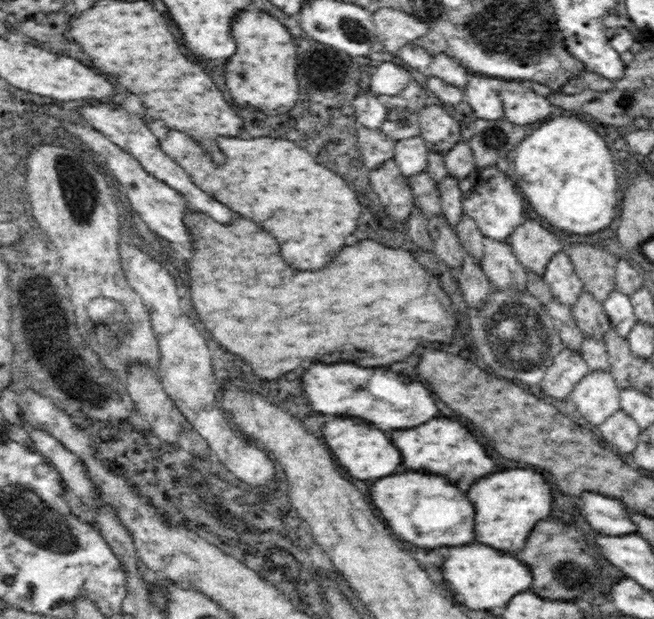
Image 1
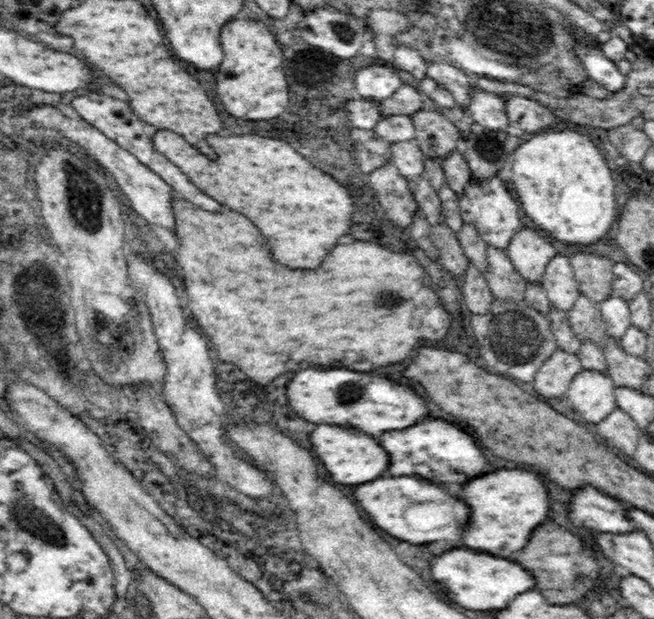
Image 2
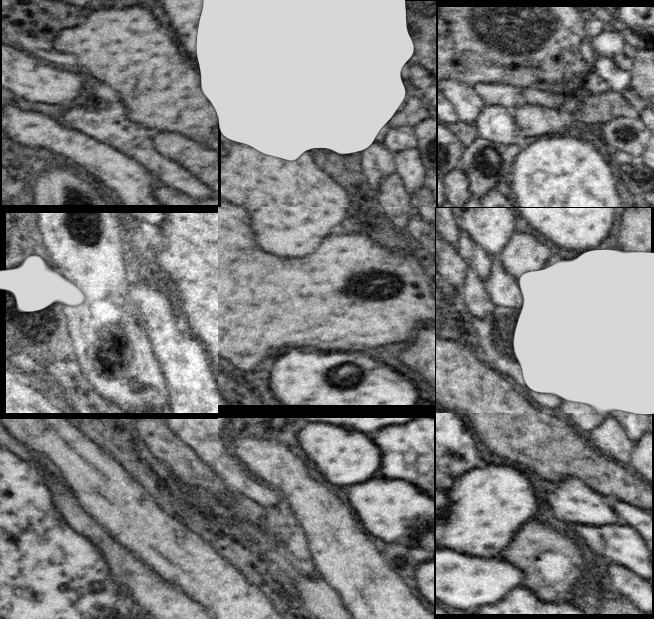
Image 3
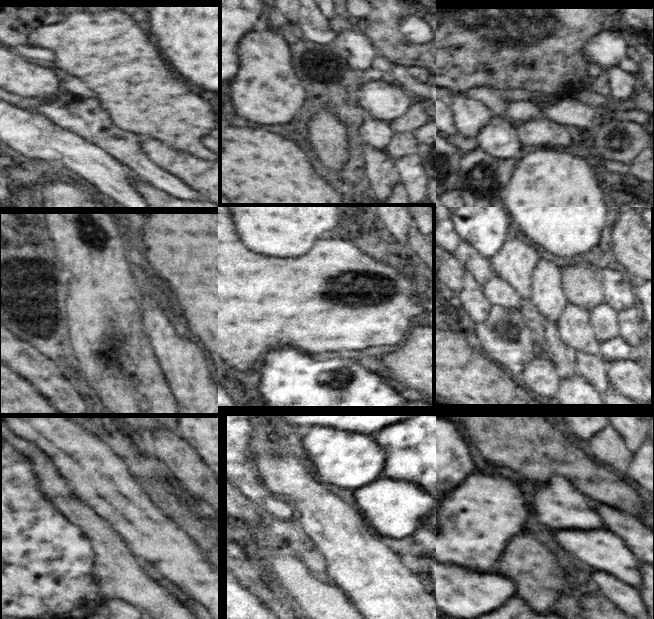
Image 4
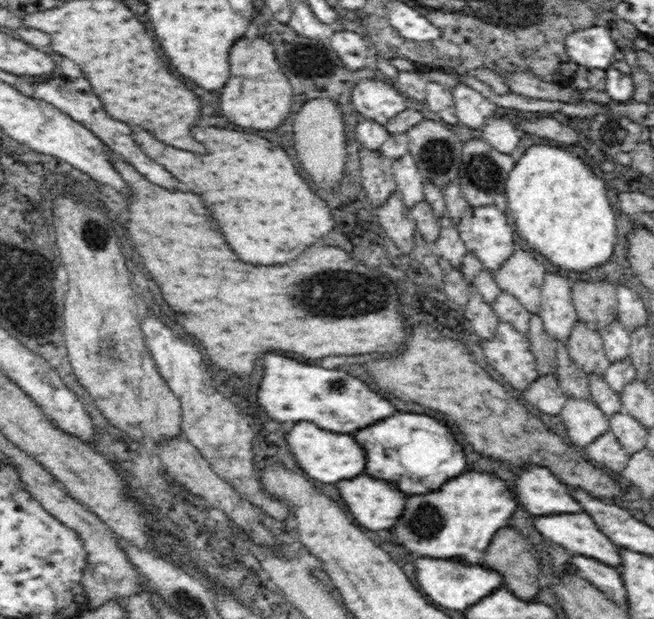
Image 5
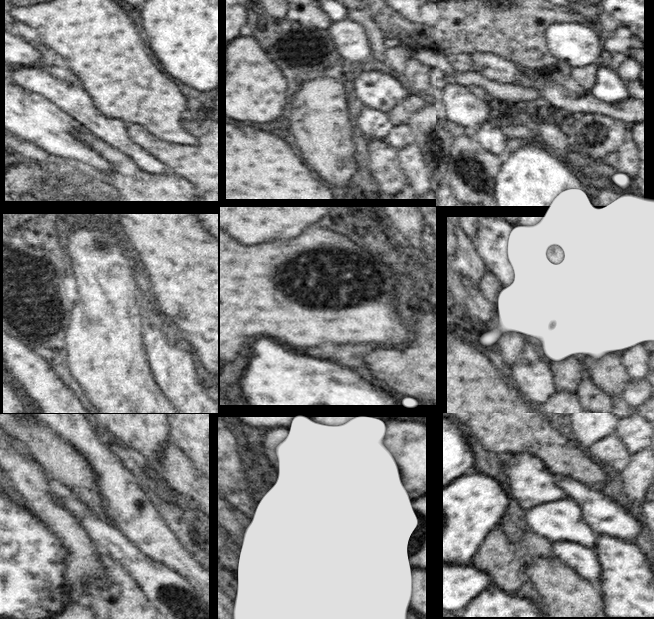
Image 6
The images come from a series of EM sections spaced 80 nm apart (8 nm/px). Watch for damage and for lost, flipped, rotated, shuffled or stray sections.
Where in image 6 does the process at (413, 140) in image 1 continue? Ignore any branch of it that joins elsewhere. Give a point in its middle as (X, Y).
(417, 172)

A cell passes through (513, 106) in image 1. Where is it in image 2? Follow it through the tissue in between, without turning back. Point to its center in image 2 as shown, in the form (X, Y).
(524, 114)

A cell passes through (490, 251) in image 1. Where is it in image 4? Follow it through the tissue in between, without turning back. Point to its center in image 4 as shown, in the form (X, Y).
(499, 291)

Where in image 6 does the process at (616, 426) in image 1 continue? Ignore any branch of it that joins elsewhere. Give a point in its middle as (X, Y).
(607, 450)

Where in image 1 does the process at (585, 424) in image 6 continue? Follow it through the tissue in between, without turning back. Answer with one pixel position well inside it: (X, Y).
(597, 396)

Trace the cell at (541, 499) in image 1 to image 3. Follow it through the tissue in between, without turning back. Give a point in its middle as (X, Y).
(489, 503)

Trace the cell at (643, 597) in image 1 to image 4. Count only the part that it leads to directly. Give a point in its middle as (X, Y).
(627, 597)

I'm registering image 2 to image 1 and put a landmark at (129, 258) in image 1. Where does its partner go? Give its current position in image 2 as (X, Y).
(132, 257)

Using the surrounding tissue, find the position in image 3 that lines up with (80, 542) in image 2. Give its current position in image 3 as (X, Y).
(85, 553)

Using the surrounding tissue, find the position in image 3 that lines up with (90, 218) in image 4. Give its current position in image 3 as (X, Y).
(88, 219)

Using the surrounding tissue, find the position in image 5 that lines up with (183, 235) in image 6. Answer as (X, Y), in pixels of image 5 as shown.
(177, 234)

